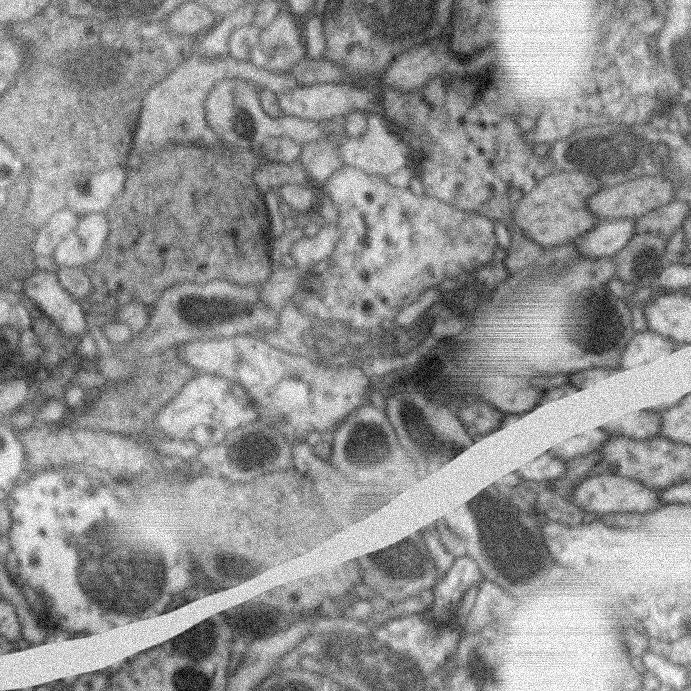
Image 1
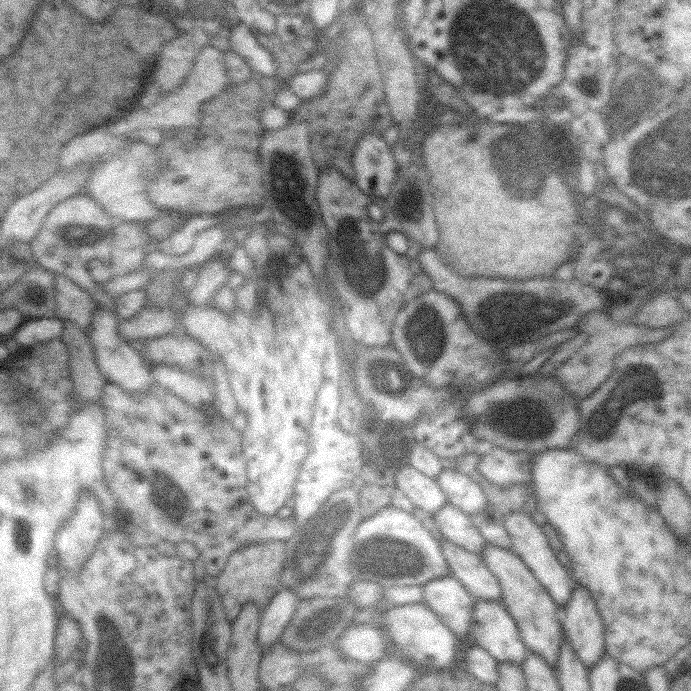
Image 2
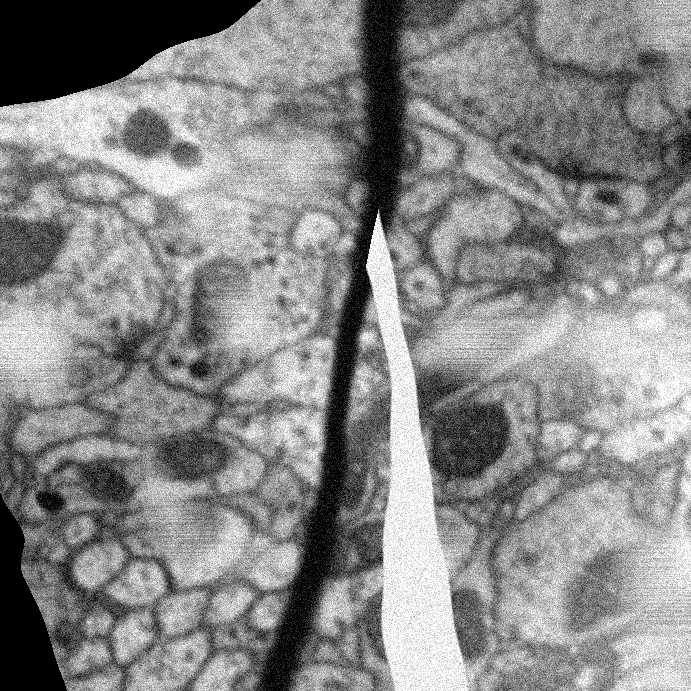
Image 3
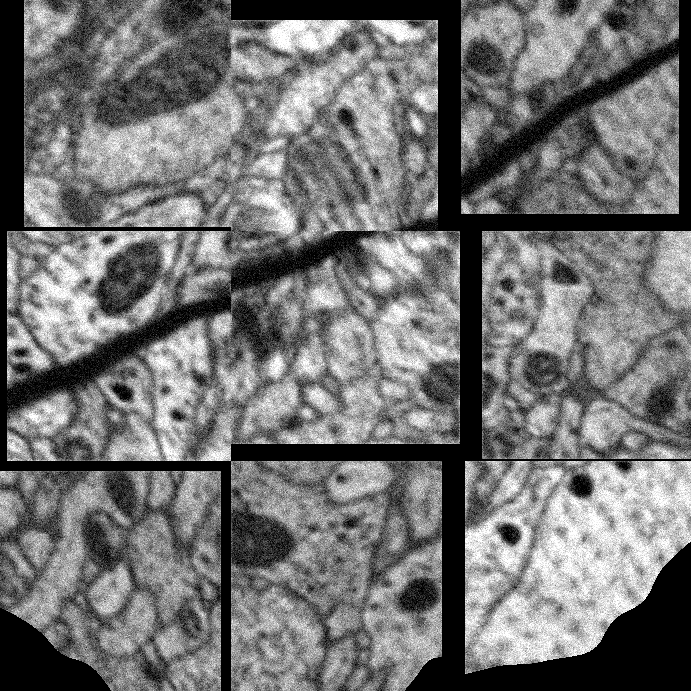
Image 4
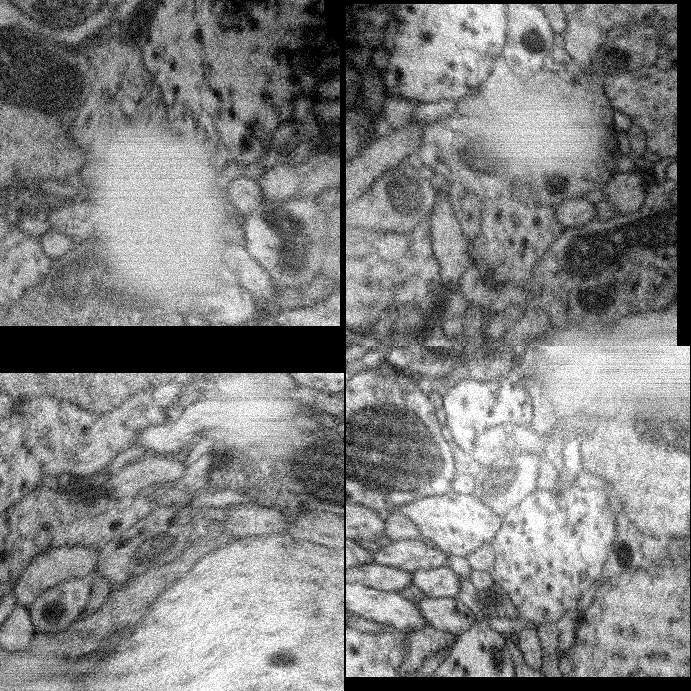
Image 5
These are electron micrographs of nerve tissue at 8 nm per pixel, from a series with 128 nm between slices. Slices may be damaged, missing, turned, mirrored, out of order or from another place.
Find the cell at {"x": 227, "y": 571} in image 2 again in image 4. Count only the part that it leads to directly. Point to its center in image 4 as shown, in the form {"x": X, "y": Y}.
{"x": 162, "y": 563}

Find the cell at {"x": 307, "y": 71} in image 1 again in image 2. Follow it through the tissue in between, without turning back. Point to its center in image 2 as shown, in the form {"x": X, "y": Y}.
{"x": 86, "y": 376}

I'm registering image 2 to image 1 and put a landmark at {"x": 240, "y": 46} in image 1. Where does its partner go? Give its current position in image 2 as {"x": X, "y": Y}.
{"x": 14, "y": 253}

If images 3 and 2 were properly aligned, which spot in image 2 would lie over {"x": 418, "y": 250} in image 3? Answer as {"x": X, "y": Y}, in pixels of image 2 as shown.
{"x": 180, "y": 230}

